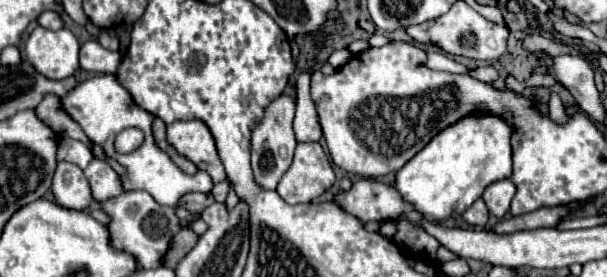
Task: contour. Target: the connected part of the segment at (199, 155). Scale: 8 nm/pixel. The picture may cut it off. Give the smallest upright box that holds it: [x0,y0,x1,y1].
[167,120,229,202]

